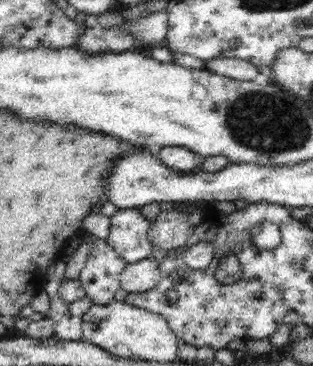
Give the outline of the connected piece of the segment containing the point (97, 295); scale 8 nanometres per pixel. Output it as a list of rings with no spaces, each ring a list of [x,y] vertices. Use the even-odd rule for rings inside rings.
[[[92,239],[90,255],[78,276],[91,304],[109,304],[114,299],[120,288],[120,274],[127,265],[107,240]]]

